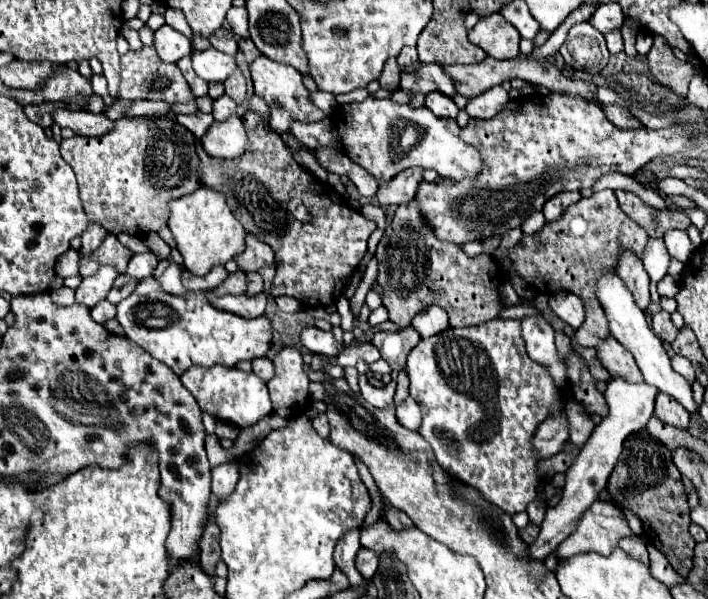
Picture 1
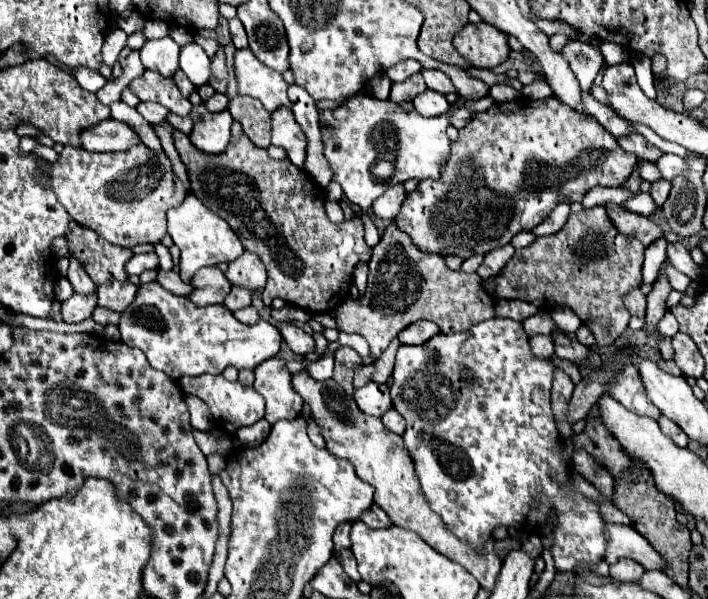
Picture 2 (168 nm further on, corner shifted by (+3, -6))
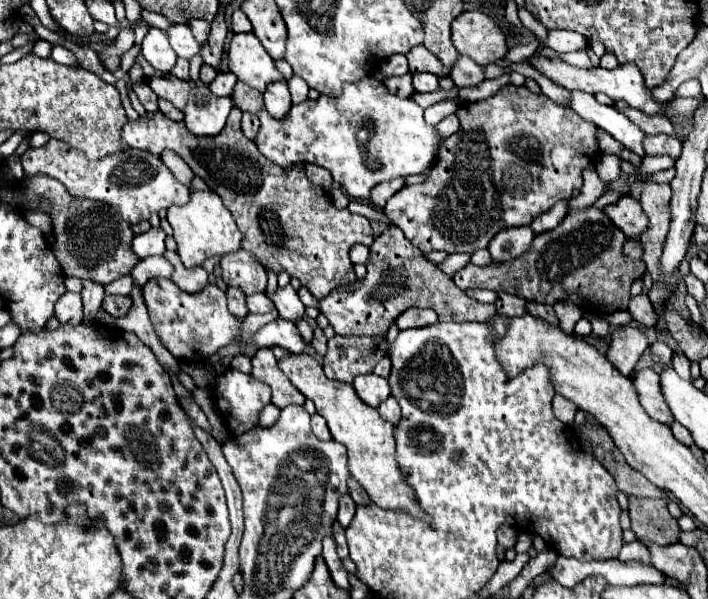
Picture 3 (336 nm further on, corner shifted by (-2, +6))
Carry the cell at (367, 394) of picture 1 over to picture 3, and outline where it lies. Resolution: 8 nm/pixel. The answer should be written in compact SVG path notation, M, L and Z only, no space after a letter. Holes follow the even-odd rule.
M365 374L357 376L353 380L353 388L357 396L371 408L377 408L383 400L389 398L389 384L385 378L375 376L375 374Z

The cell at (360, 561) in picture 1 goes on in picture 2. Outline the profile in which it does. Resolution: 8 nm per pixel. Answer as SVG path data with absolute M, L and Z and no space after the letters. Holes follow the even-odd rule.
M342 550L342 558L340 558L340 562L342 562L344 572L346 572L354 582L360 582L360 580L362 580L362 578L358 576L358 564L356 564L354 554L352 554L350 550Z

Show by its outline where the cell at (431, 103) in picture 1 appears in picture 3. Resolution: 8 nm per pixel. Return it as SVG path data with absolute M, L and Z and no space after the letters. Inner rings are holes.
M429 72L413 74L413 88L417 92L433 92L439 88L439 78L435 74L429 74Z

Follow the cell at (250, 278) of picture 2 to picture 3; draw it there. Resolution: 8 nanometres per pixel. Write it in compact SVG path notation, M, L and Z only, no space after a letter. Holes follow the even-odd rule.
M247 250L227 254L221 258L221 272L227 286L239 288L243 294L265 292L267 274L265 268Z

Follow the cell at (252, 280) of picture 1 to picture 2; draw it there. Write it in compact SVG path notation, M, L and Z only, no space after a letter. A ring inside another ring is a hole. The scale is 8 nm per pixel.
M232 286L230 294L226 296L226 308L230 310L240 310L240 308L246 308L250 306L252 302L252 292L248 288L238 288L238 286Z

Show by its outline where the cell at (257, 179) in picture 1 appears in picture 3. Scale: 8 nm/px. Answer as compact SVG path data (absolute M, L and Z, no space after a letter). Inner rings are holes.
M239 108L231 110L227 124L225 124L225 128L219 136L205 136L205 138L193 136L183 122L169 120L163 114L155 112L155 114L147 114L147 116L139 118L137 122L127 122L123 126L121 138L123 138L125 146L147 150L155 156L161 156L163 150L171 150L177 156L181 156L193 168L193 172L199 178L203 178L213 192L217 192L221 196L223 204L233 214L241 234L243 234L241 248L251 252L265 268L271 268L273 272L287 270L289 276L299 278L299 282L317 300L325 298L337 286L351 284L351 282L357 280L357 276L353 272L353 264L349 260L349 250L351 250L353 244L371 244L373 242L373 232L371 232L369 220L365 216L351 214L347 208L337 210L333 206L329 194L323 188L319 188L319 186L315 186L307 180L303 166L293 166L285 172L277 164L267 160L257 150L255 142L247 140L243 136L243 132L241 132L241 110Z

